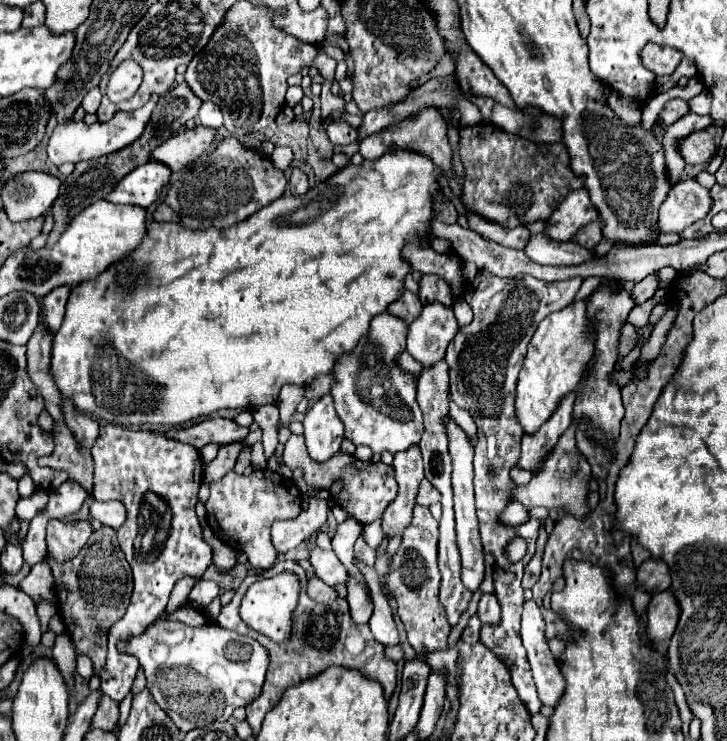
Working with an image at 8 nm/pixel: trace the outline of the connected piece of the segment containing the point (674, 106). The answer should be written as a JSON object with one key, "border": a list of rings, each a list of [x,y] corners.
{"border":[[[673,98],[673,100],[669,100],[669,102],[663,106],[663,110],[659,112],[657,124],[661,124],[663,128],[667,128],[667,126],[671,126],[675,120],[679,120],[679,118],[685,116],[685,114],[689,114],[687,102],[681,100],[681,98]]]}

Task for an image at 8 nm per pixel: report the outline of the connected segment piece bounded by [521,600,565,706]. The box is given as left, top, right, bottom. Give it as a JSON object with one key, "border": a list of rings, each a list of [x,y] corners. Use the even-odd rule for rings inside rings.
{"border":[[[533,600],[525,602],[525,608],[523,608],[521,638],[523,638],[523,646],[527,650],[527,658],[531,664],[533,682],[535,682],[539,700],[545,706],[555,706],[557,698],[561,698],[561,690],[565,690],[565,680],[561,678],[557,660],[553,658],[553,654],[547,646],[541,608]],[[547,690],[549,690],[549,698],[545,696]]]}

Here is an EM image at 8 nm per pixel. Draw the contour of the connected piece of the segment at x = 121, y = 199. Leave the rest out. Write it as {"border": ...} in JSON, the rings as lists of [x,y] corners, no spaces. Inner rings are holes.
{"border":[[[147,162],[141,168],[127,174],[111,194],[105,196],[105,200],[115,204],[131,204],[147,208],[151,206],[159,196],[167,180],[171,178],[171,170],[165,170],[165,166],[157,162]]]}

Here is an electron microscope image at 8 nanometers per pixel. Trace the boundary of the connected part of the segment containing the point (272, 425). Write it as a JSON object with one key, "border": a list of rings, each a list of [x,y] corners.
{"border":[[[275,404],[269,406],[259,406],[251,410],[253,420],[261,426],[263,430],[263,448],[265,448],[265,458],[269,460],[279,444],[277,440],[277,424],[279,424],[279,410]]]}

